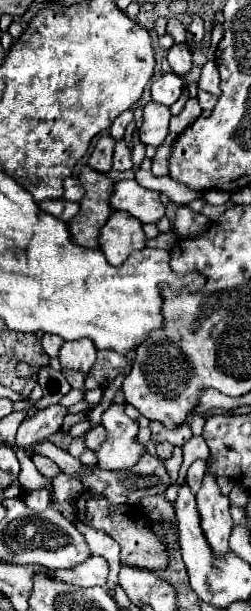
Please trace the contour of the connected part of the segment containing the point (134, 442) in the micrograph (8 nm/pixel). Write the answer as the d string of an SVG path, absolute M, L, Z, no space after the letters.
M111 404L103 412L103 426L107 430L105 444L97 450L97 466L103 470L131 468L147 448L137 440L139 426L127 418L123 404Z

